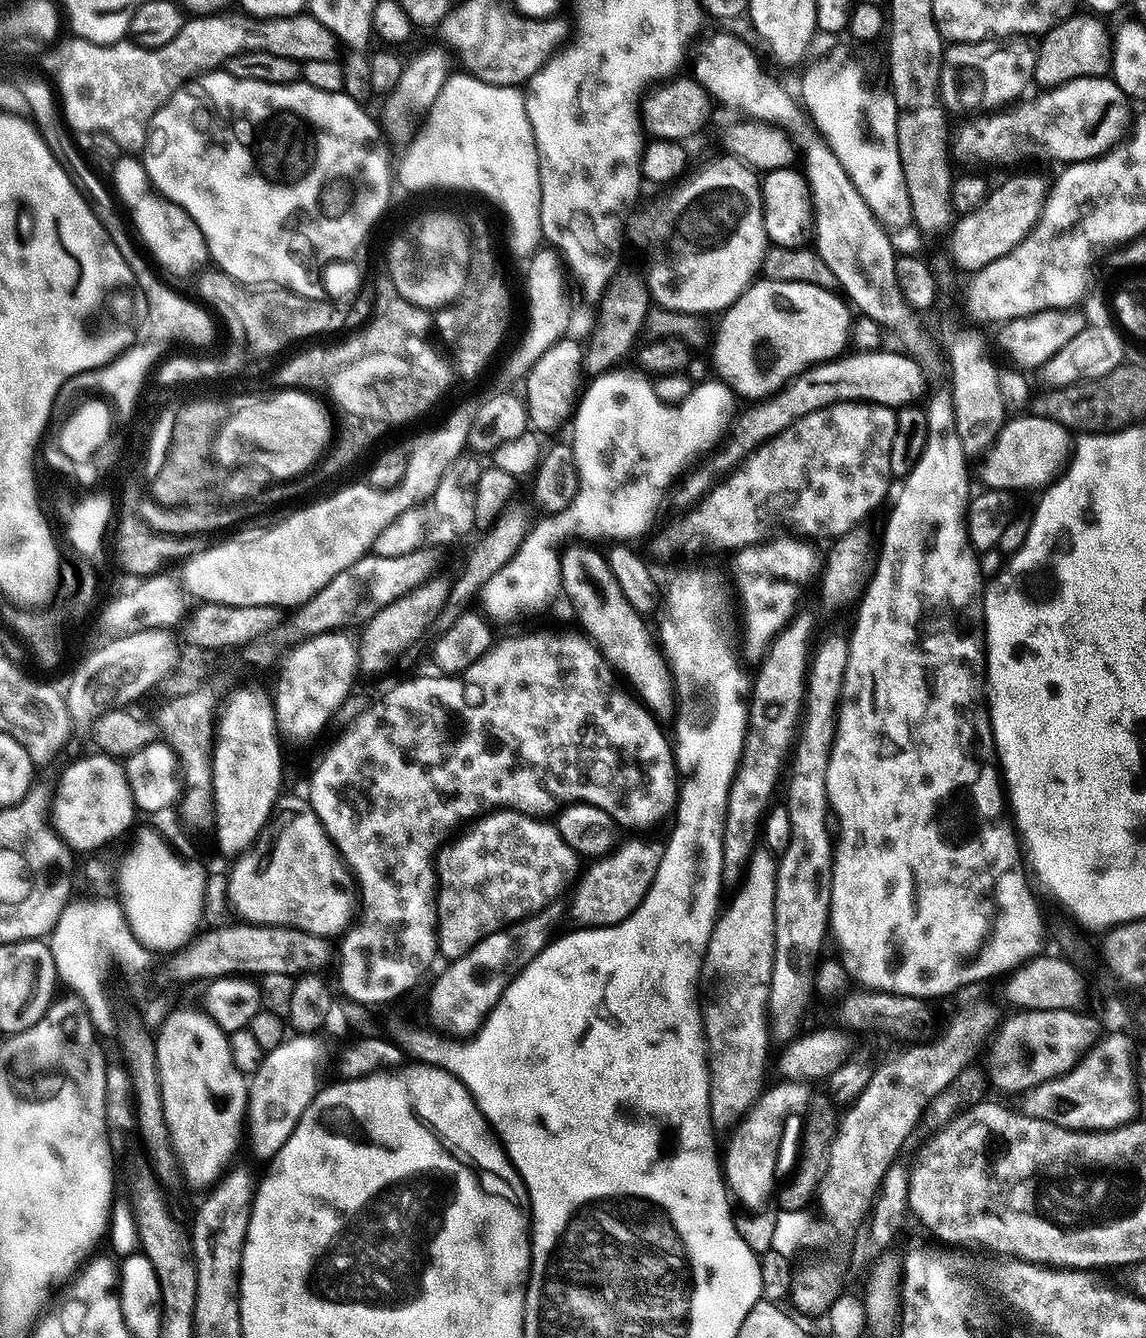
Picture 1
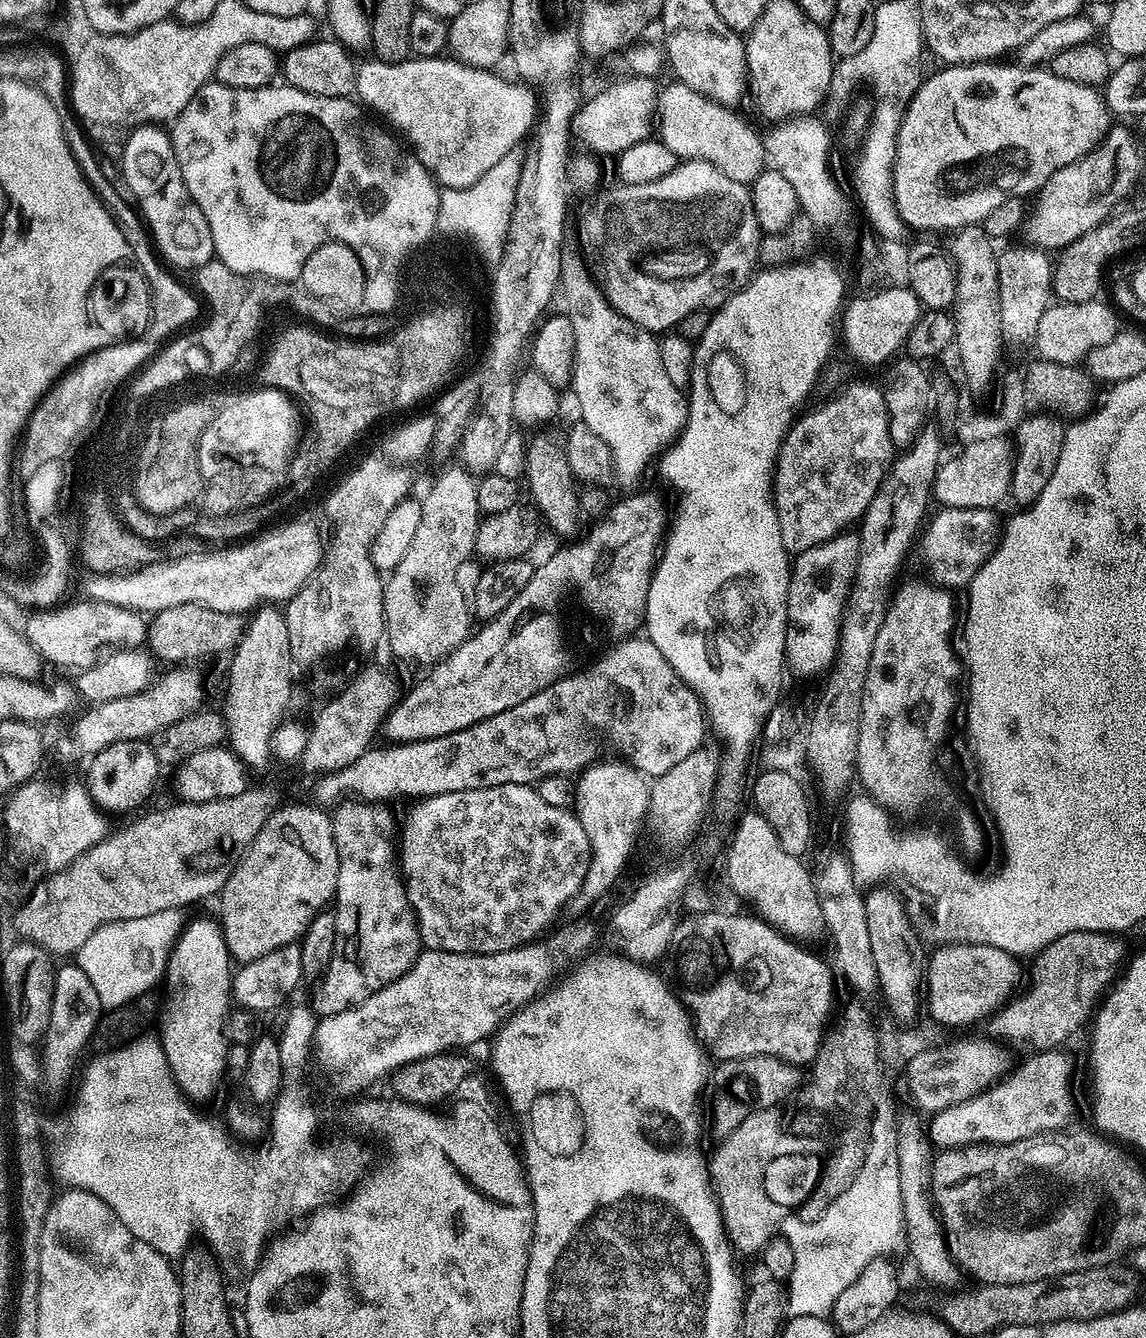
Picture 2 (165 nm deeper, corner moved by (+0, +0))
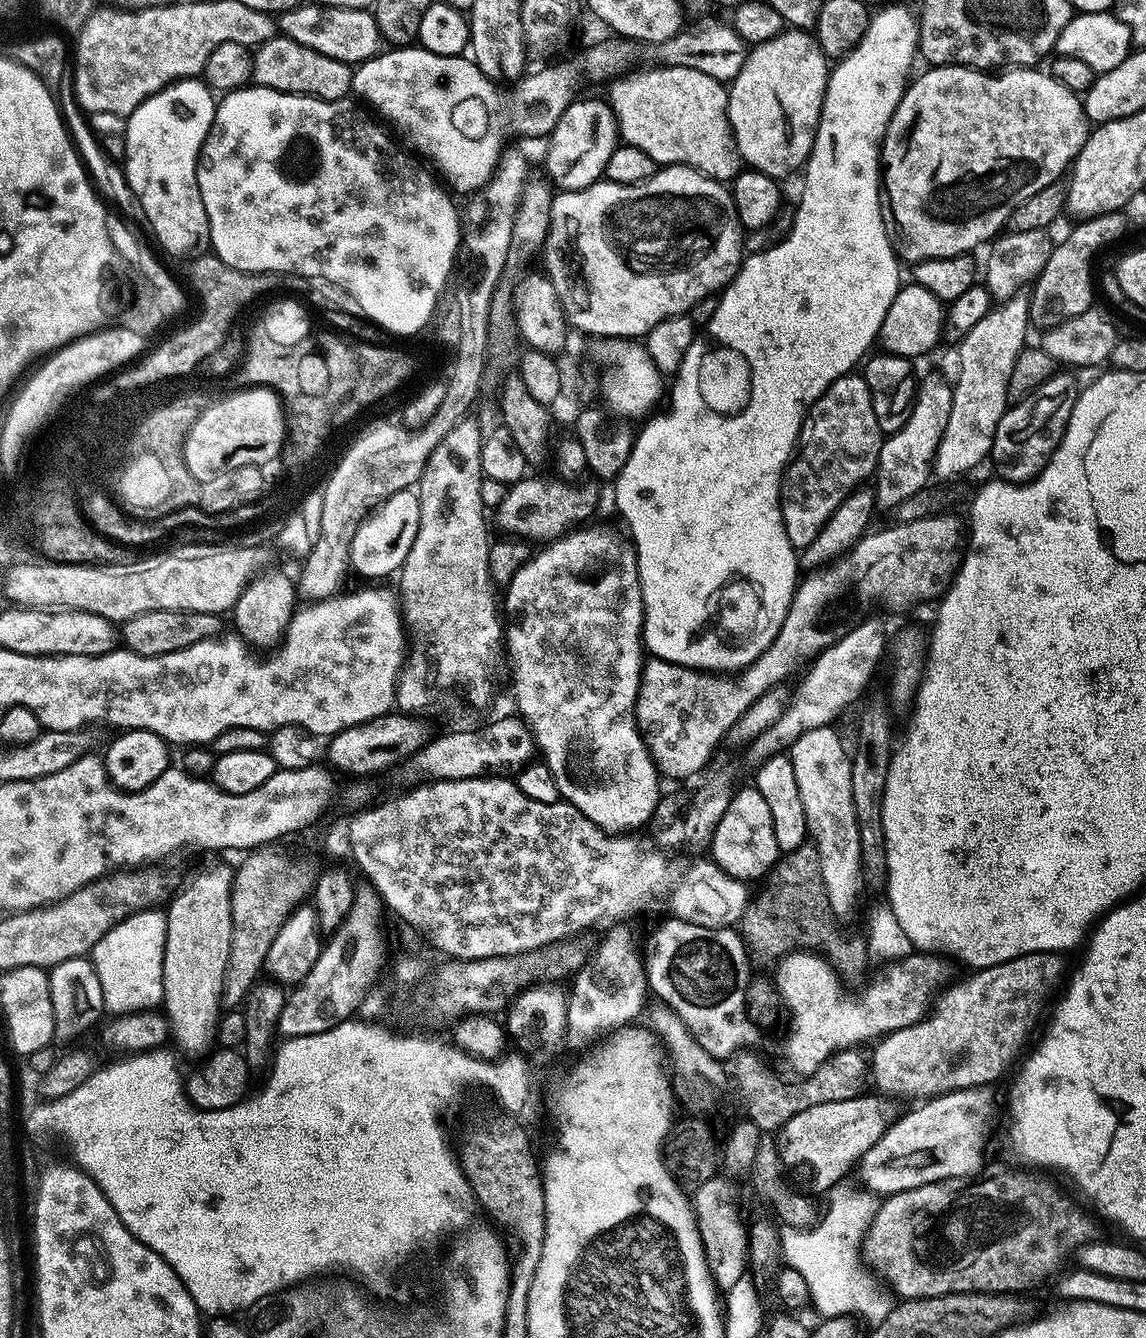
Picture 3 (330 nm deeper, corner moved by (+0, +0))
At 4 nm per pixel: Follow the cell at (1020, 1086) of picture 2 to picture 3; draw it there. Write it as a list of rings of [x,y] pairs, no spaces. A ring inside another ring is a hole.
[[[988,1086],[963,1088],[925,1100],[913,1112],[893,1119],[892,1123],[866,1150],[858,1173],[869,1193],[887,1198],[959,1176],[975,1177],[984,1164],[984,1143],[988,1140],[988,1119],[992,1116],[992,1091]]]

